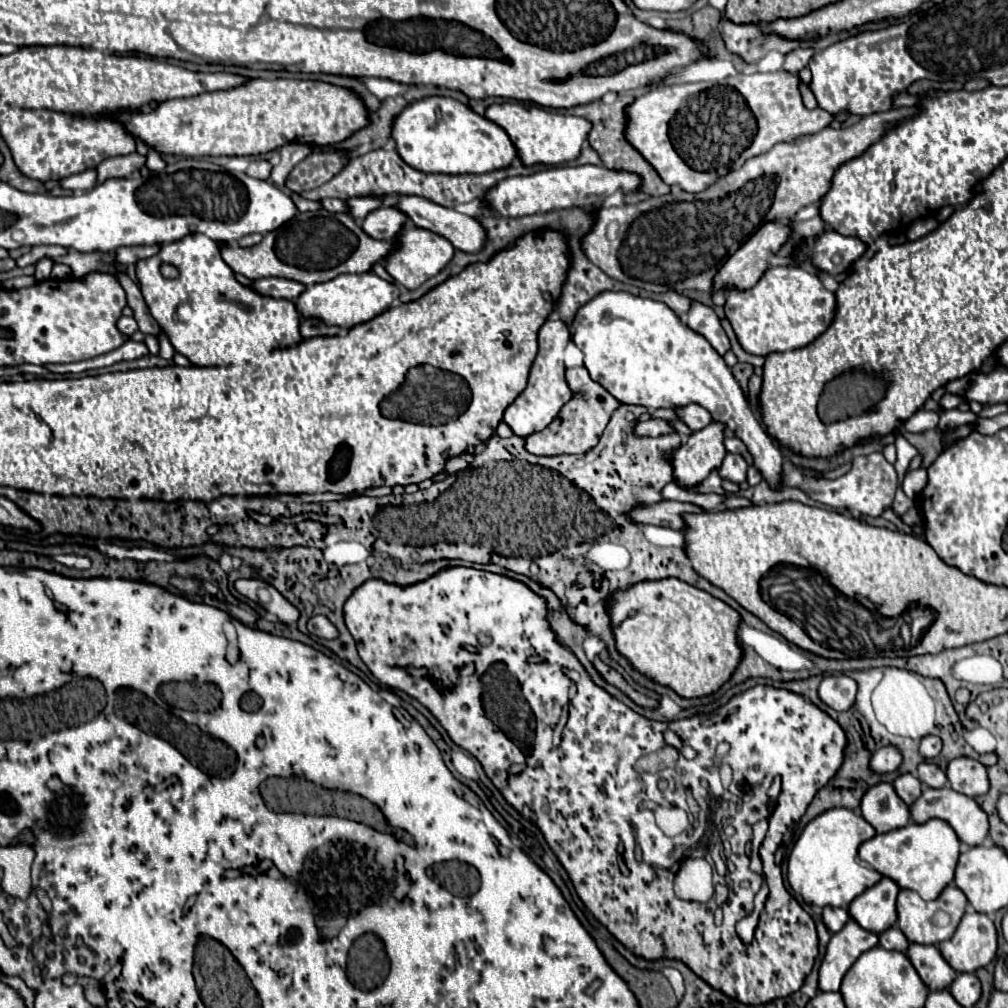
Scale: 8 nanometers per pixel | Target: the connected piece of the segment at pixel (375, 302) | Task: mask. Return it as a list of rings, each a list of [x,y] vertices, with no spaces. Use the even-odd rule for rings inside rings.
[[[366,271],[360,275],[338,275],[330,281],[306,287],[306,291],[298,299],[298,311],[304,317],[318,317],[328,325],[350,329],[390,309],[392,303],[398,301],[398,297],[400,297],[400,289],[396,283],[380,279],[376,273]]]

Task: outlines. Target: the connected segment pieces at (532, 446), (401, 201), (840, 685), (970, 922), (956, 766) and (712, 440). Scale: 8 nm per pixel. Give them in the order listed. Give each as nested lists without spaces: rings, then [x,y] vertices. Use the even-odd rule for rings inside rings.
[[[584,367],[566,369],[566,381],[574,393],[570,403],[566,403],[566,407],[562,407],[562,411],[558,413],[558,419],[554,419],[554,423],[550,423],[550,427],[526,437],[526,445],[524,445],[526,451],[536,457],[542,457],[542,455],[584,455],[586,451],[590,451],[598,445],[606,425],[610,423],[612,413],[620,407],[620,403],[604,387],[598,387],[598,383],[594,383],[590,379],[590,375]]]
[[[398,195],[394,207],[400,209],[416,227],[446,237],[460,251],[474,253],[486,241],[486,231],[482,231],[482,225],[476,219],[436,205],[428,199],[416,195]]]
[[[826,675],[820,683],[818,695],[828,707],[834,707],[836,711],[846,711],[846,707],[852,707],[854,703],[856,689],[858,683],[848,675]]]
[[[966,913],[956,933],[938,945],[942,957],[958,973],[974,973],[986,967],[998,945],[998,933],[992,919],[984,913]]]
[[[970,757],[952,759],[948,763],[946,775],[948,775],[948,781],[954,791],[970,795],[970,797],[984,795],[990,789],[986,765],[982,765],[976,759],[970,759]]]
[[[712,421],[708,427],[694,431],[686,445],[674,451],[674,477],[684,489],[700,483],[712,469],[722,465],[726,425]]]

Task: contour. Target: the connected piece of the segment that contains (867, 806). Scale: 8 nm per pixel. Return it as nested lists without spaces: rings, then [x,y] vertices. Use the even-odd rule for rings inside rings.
[[[878,783],[870,787],[870,791],[866,791],[862,797],[860,809],[862,817],[876,829],[876,833],[888,833],[910,823],[908,805],[896,795],[890,783]],[[882,799],[888,801],[886,807],[880,807]]]

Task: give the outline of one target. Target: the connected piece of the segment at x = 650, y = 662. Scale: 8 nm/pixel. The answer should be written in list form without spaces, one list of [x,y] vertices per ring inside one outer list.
[[[662,579],[662,581],[642,581],[626,591],[618,591],[608,601],[608,611],[612,617],[612,627],[616,635],[618,651],[628,657],[636,671],[648,675],[650,679],[674,689],[680,697],[704,697],[722,687],[736,669],[740,661],[740,647],[736,639],[736,627],[740,617],[720,599],[708,595],[702,589],[696,589],[680,579]]]

